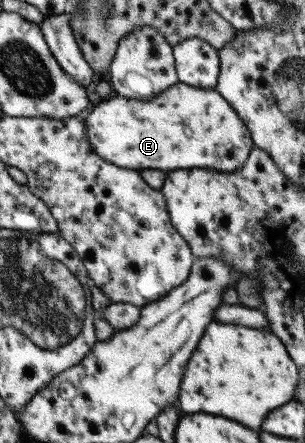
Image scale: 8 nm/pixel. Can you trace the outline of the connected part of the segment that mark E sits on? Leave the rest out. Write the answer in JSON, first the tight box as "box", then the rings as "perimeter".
{"box":[84,81,254,174],"perimeter":[[[179,81],[169,86],[169,88],[161,90],[161,92],[149,100],[137,100],[112,94],[105,99],[95,101],[84,115],[85,137],[87,137],[87,143],[89,143],[90,149],[95,151],[95,155],[101,157],[101,159],[105,159],[105,161],[109,161],[111,165],[123,167],[122,169],[135,170],[137,173],[147,169],[159,169],[159,171],[165,169],[165,171],[171,171],[171,169],[192,169],[191,167],[199,167],[198,169],[201,170],[212,170],[223,174],[231,174],[240,169],[239,167],[245,163],[247,155],[249,155],[249,152],[254,147],[250,133],[245,125],[243,125],[243,121],[239,119],[235,110],[213,88],[191,87]]]}

